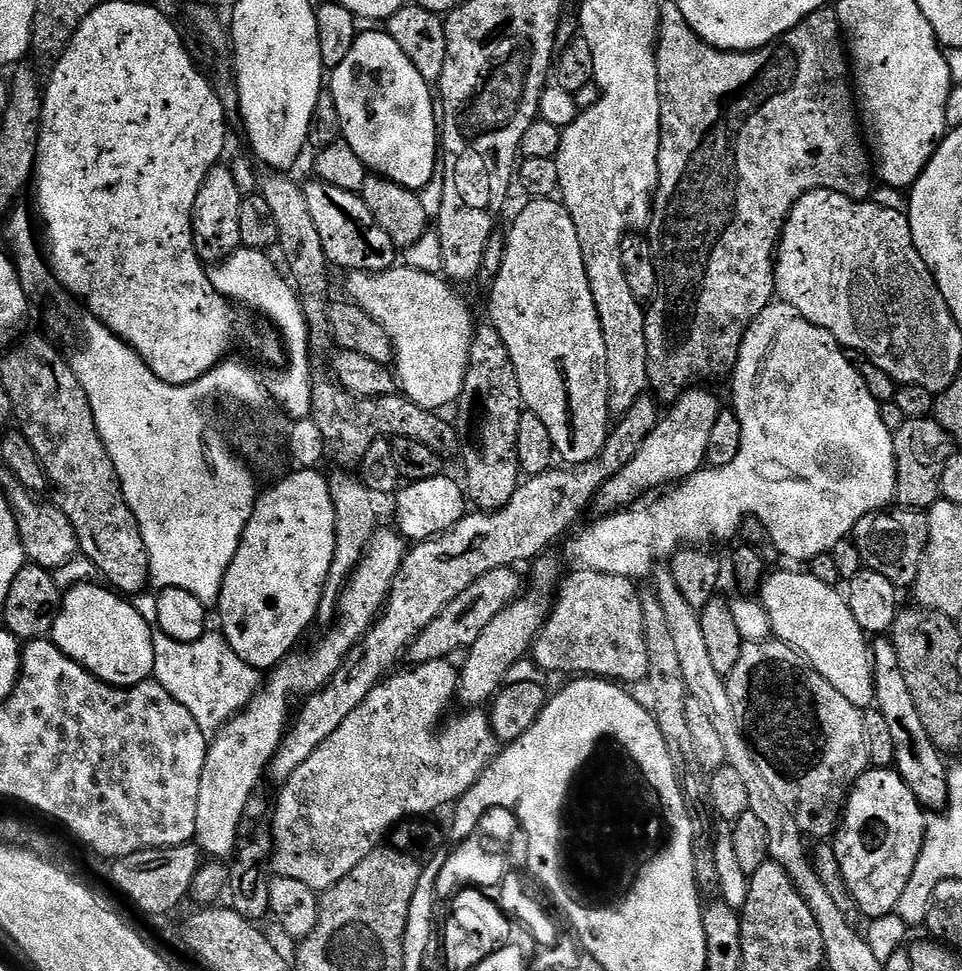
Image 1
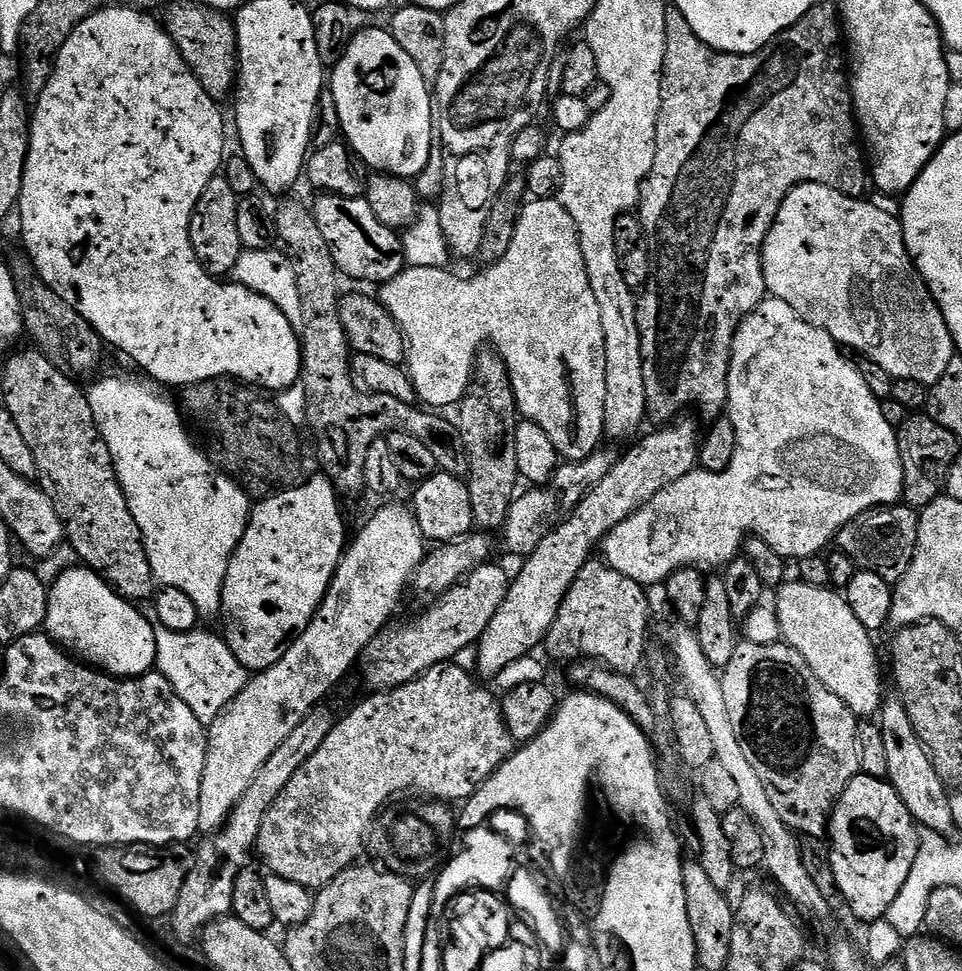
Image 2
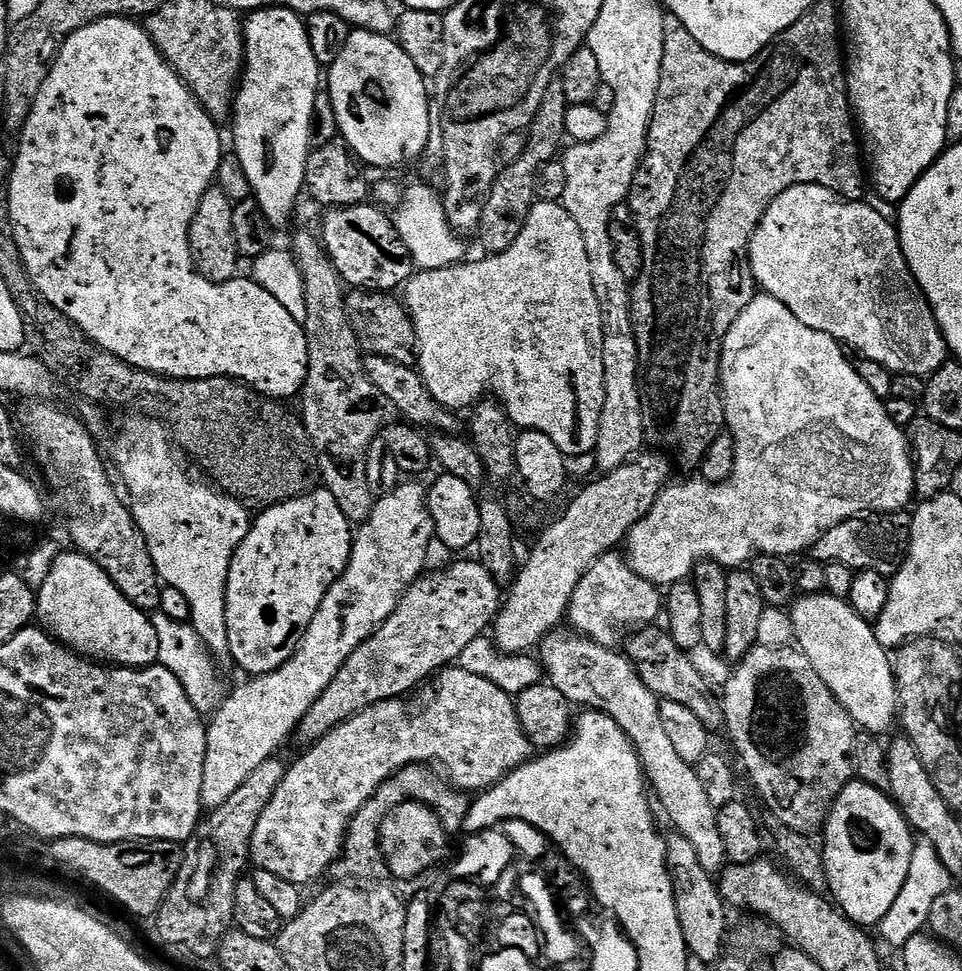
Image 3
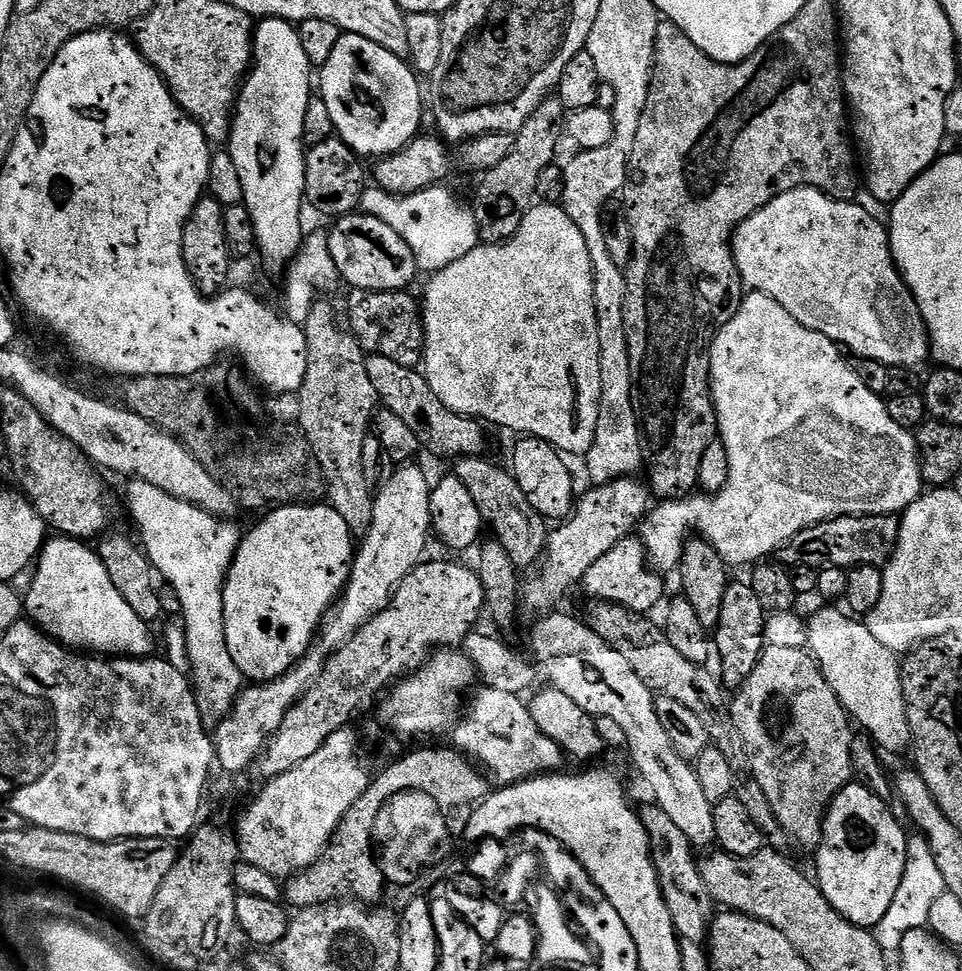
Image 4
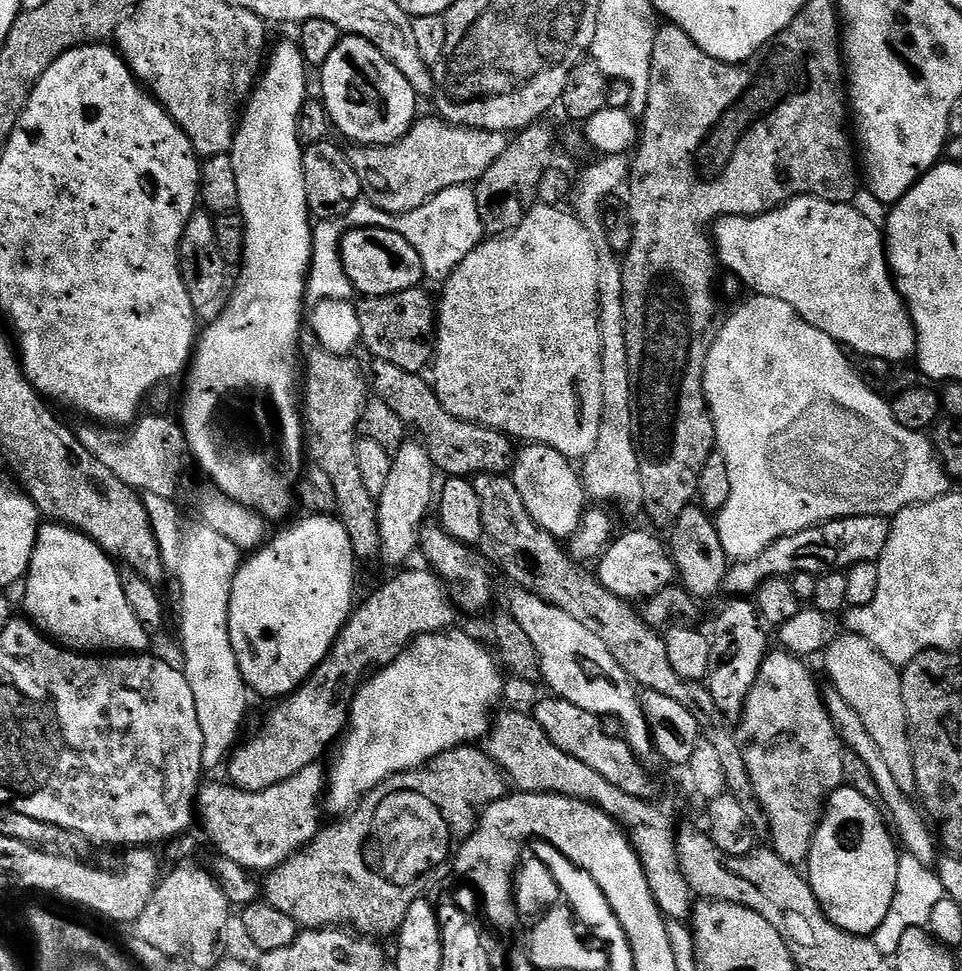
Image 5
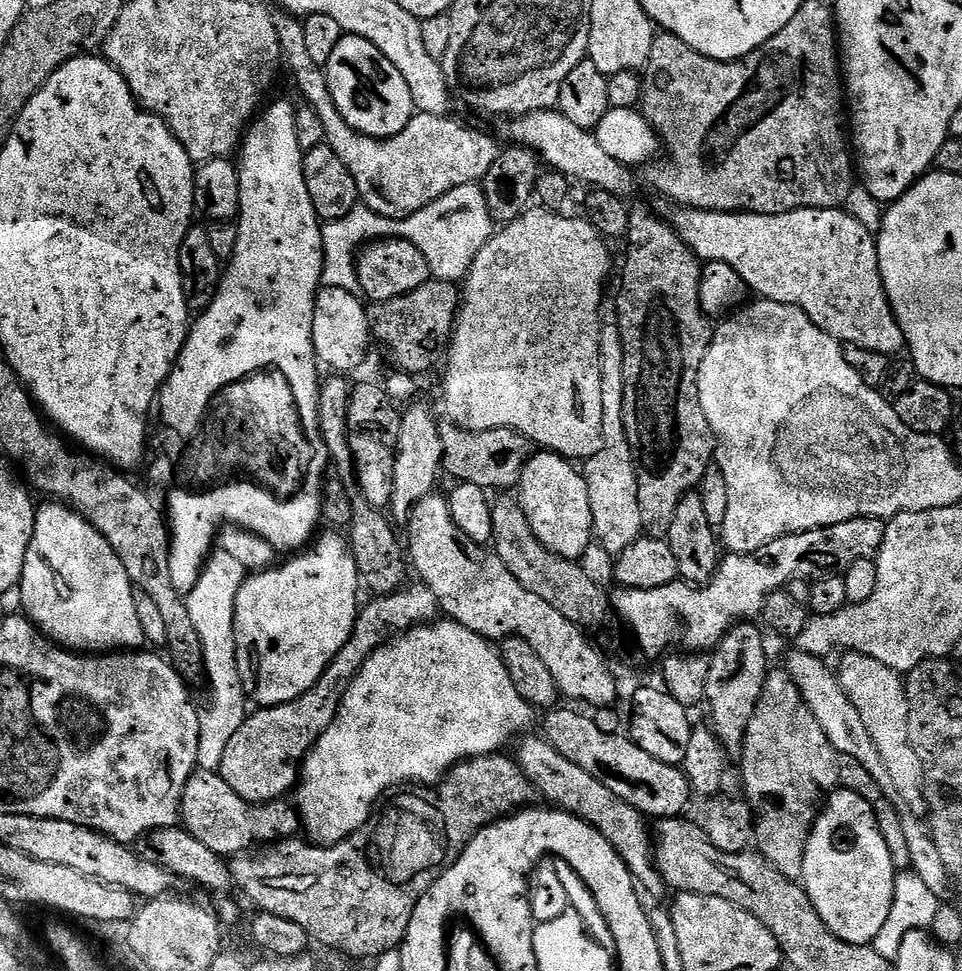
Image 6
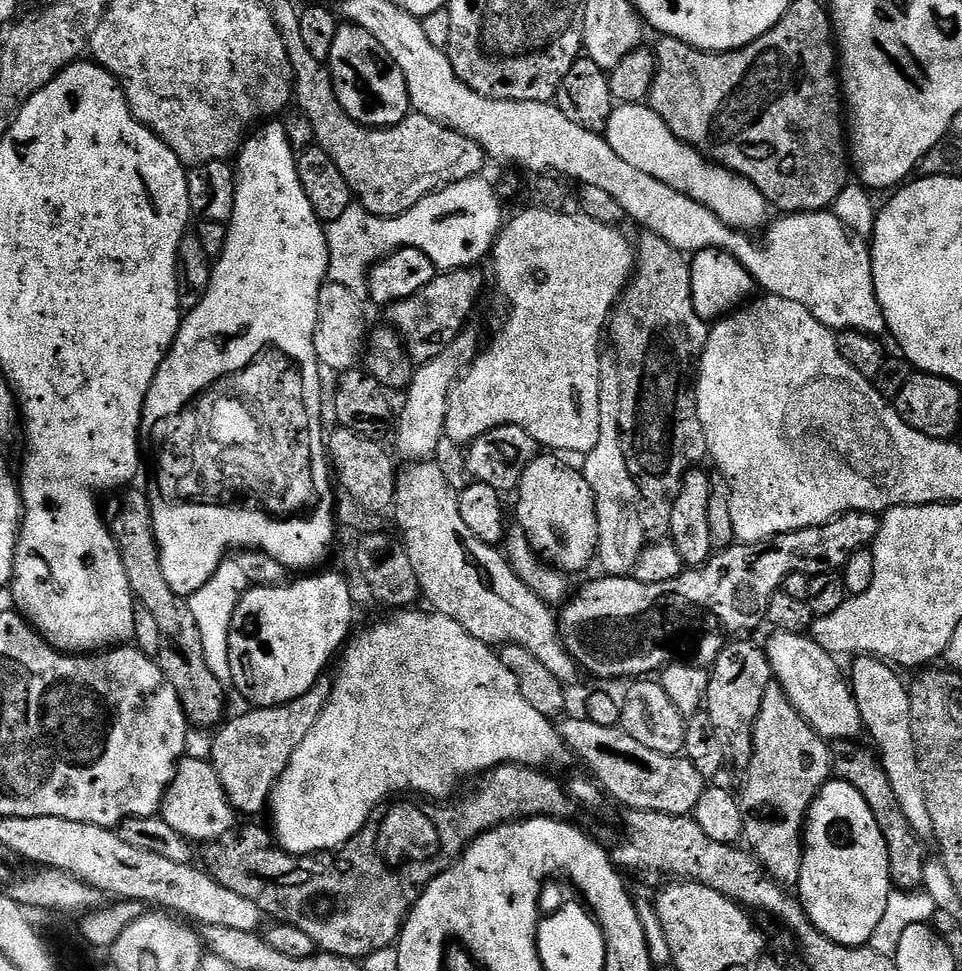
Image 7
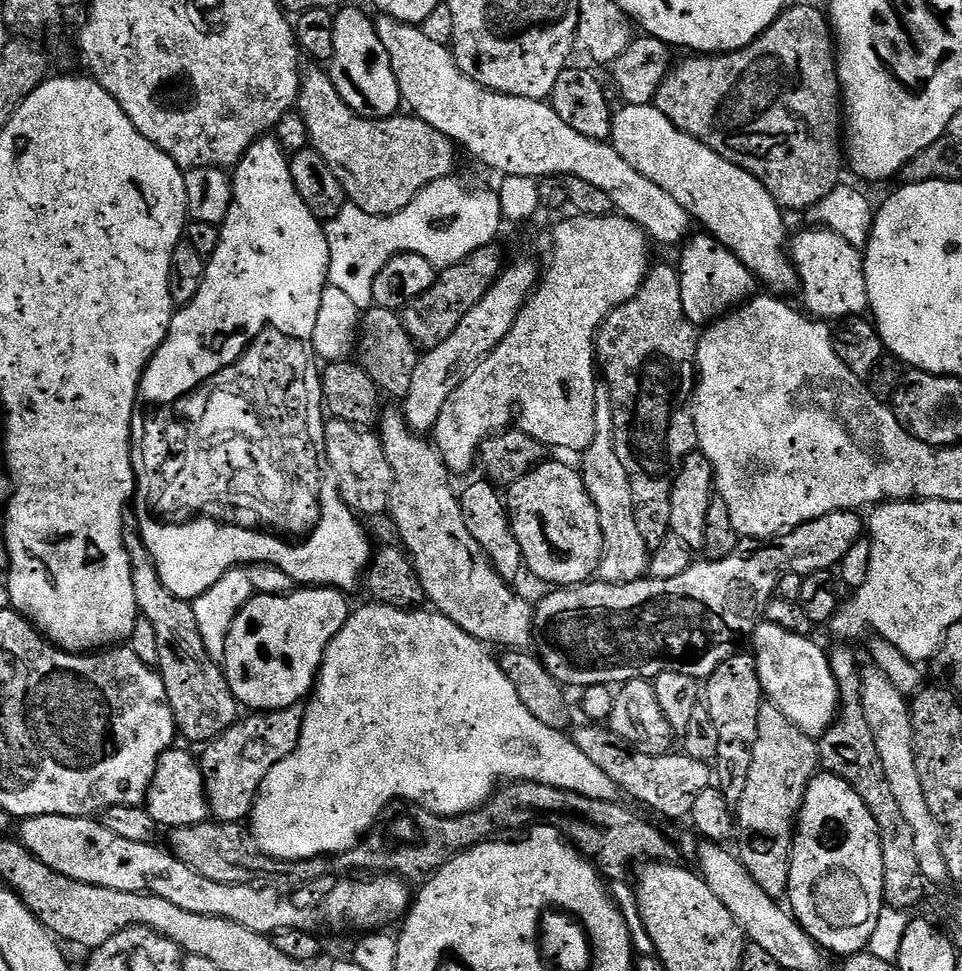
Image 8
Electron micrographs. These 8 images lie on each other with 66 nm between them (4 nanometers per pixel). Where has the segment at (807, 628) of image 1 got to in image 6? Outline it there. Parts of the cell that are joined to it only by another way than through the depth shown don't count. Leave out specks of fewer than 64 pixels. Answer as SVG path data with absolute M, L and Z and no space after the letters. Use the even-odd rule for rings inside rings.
M848 650L840 658L838 675L842 690L848 695L850 702L854 702L854 710L858 710L866 730L870 730L870 738L874 738L874 746L878 746L878 755L882 757L901 801L912 807L909 809L923 809L925 803L922 762L910 742L910 706L904 693L901 673L882 666L882 662L861 652Z

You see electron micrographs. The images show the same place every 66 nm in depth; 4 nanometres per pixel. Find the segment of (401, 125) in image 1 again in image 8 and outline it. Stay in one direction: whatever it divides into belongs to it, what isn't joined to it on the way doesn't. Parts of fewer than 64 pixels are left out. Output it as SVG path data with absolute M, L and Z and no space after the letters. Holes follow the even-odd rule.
M345 6L335 13L335 18L330 75L338 94L358 116L365 116L367 120L391 120L402 108L400 87L390 54L386 54L386 46L378 38L373 17L368 17L360 8Z

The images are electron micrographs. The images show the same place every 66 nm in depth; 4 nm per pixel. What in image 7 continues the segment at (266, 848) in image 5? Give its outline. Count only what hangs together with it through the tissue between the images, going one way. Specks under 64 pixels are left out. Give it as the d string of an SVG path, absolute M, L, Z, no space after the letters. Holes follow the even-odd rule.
M187 758L176 765L176 777L166 790L159 815L170 826L174 826L178 834L193 842L219 842L231 837L238 819L238 813L226 798L218 774L211 763L208 760Z

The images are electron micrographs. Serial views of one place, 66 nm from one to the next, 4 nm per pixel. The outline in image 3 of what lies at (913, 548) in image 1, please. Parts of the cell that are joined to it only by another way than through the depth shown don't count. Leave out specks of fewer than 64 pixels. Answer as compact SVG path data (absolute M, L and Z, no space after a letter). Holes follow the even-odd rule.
M877 512L862 516L851 516L832 528L827 528L810 549L811 559L821 564L841 564L850 566L856 572L872 568L878 574L889 578L895 576L908 552L911 515L903 512Z

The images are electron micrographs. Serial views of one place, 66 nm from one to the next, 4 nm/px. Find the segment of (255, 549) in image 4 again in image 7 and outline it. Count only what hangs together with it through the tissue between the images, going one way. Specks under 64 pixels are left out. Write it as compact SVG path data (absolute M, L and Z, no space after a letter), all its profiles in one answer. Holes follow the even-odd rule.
M324 571L304 574L296 581L271 588L249 587L238 602L230 626L231 687L237 688L252 708L277 708L302 698L325 675L324 667L331 662L332 655L345 647L352 628L352 592L338 573Z

